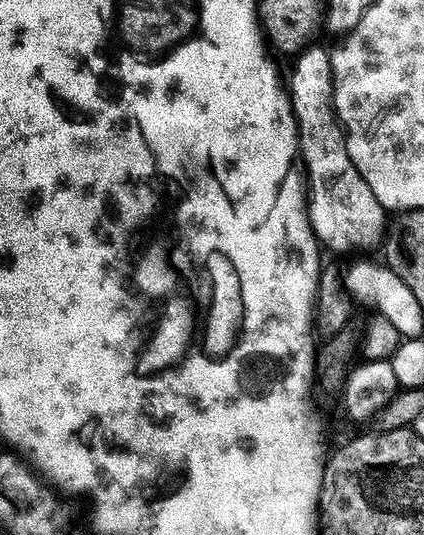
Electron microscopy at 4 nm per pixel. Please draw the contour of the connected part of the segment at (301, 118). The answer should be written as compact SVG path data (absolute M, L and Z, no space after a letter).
M309 47L295 58L296 66L292 69L292 85L290 96L292 109L296 112L296 125L300 128L300 152L303 168L306 170L306 204L308 217L312 220L312 230L316 239L325 250L333 249L336 253L352 253L355 249L372 249L381 244L386 236L386 210L378 199L374 199L374 191L358 175L358 167L348 154L348 139L340 118L336 116L336 108L332 105L332 58L329 50Z

